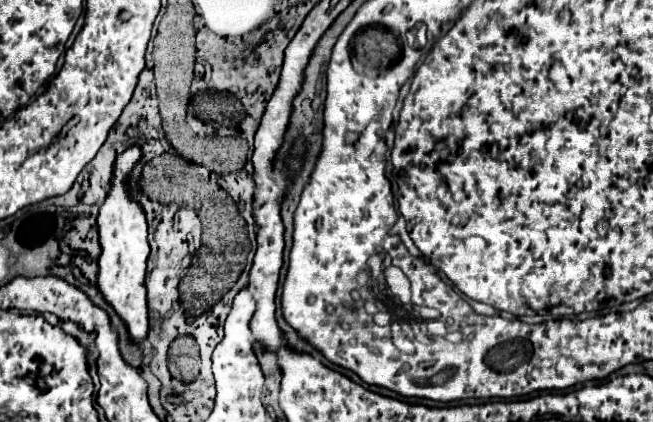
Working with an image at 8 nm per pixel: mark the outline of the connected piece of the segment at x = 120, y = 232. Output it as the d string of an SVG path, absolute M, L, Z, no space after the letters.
M138 146L128 148L116 160L114 180L106 202L100 206L100 214L96 218L98 224L98 240L100 240L100 256L98 256L98 290L102 292L104 300L116 310L122 318L132 344L142 346L148 336L148 304L146 304L146 286L144 286L144 272L146 272L146 258L150 254L150 246L146 240L146 218L144 210L138 202L128 196L128 174L132 166L140 160L142 150Z

